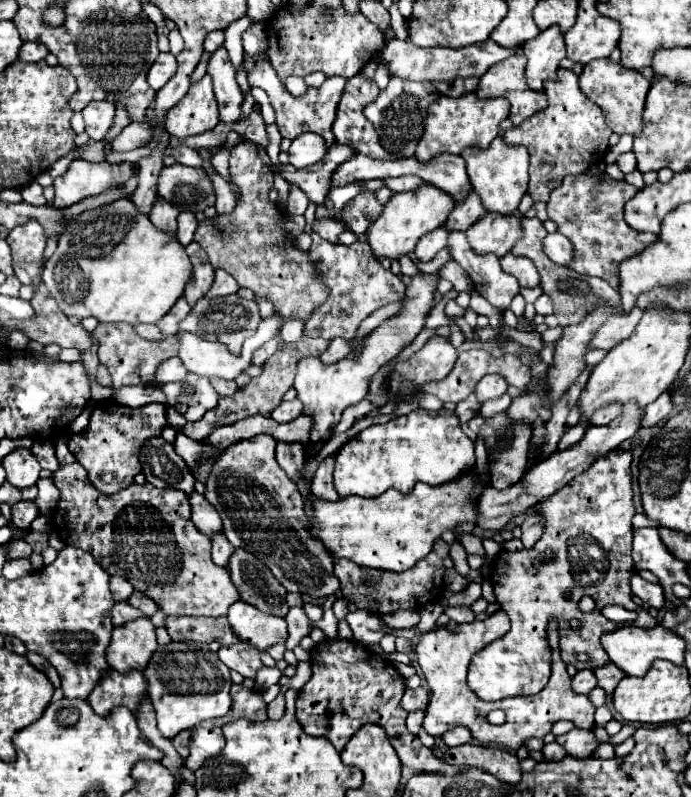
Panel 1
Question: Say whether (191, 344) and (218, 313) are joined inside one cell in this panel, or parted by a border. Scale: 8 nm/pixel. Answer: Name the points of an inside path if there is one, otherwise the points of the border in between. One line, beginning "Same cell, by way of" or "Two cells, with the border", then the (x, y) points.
Two cells, with the border (179, 333), (193, 333), (206, 341), (224, 343), (234, 355), (239, 355), (241, 348), (243, 348), (243, 342), (256, 334)

